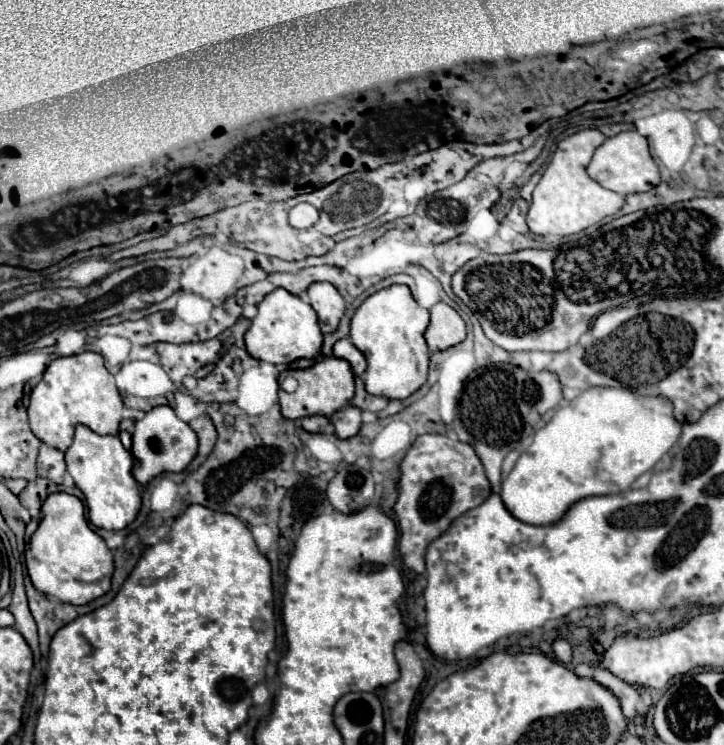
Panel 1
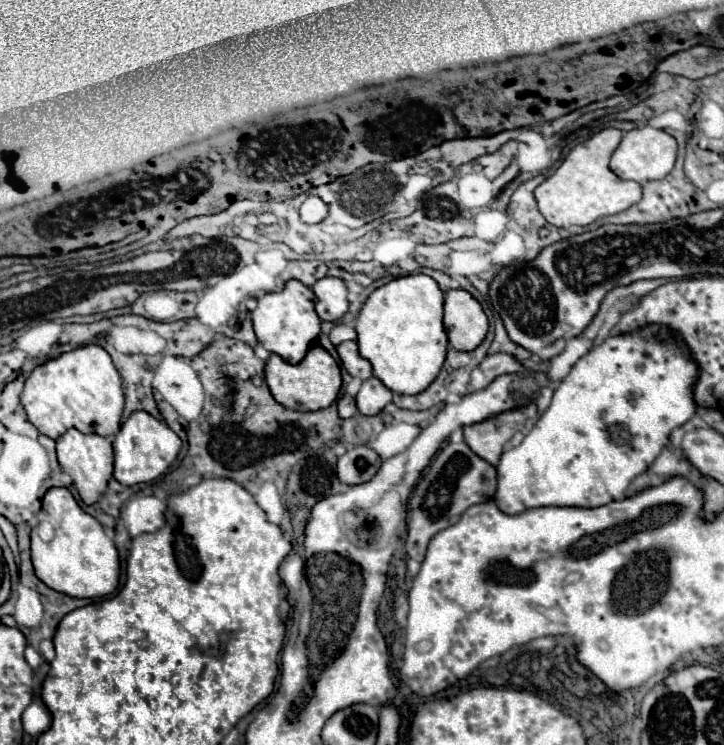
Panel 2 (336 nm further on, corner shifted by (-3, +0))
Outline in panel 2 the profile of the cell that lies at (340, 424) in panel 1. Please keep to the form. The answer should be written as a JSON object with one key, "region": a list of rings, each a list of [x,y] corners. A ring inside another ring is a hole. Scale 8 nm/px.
{"region":[[[376,377],[364,381],[356,395],[356,405],[362,415],[378,415],[390,401],[392,401],[392,391],[386,389],[384,383]]]}

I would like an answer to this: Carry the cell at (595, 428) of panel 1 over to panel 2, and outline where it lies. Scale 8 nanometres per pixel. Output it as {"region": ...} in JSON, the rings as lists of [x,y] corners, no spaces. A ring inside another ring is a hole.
{"region":[[[648,325],[638,333],[630,333],[630,335],[618,335],[618,337],[608,337],[602,345],[594,347],[592,351],[588,351],[570,371],[570,375],[560,383],[560,387],[556,389],[550,407],[546,409],[546,413],[540,415],[540,419],[536,421],[536,425],[532,427],[532,431],[524,437],[524,441],[510,449],[504,451],[502,459],[498,465],[493,465],[497,472],[497,488],[494,494],[494,503],[498,505],[500,511],[508,513],[508,515],[518,515],[524,513],[526,509],[534,509],[534,507],[598,507],[598,505],[606,505],[614,499],[622,499],[626,497],[626,491],[632,483],[632,479],[640,473],[644,473],[652,461],[660,455],[660,451],[670,443],[670,433],[678,427],[682,427],[688,419],[694,417],[696,413],[696,403],[692,399],[692,385],[696,381],[696,369],[698,365],[694,361],[690,361],[688,351],[676,343],[674,339],[666,337],[666,329],[658,327],[658,325]]]}

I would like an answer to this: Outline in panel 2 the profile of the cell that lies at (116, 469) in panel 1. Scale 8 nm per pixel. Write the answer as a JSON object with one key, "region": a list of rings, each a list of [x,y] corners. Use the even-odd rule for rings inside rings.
{"region":[[[70,429],[66,435],[56,439],[56,451],[58,451],[58,463],[64,473],[68,473],[80,493],[80,499],[86,505],[94,505],[102,493],[108,487],[108,481],[114,471],[114,449],[112,443],[96,433],[84,435],[78,429]]]}

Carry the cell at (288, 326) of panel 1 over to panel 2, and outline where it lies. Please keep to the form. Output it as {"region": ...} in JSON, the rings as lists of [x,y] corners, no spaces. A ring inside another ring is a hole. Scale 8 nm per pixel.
{"region":[[[288,281],[282,291],[266,293],[258,299],[258,307],[252,311],[254,333],[270,353],[280,355],[288,363],[300,363],[306,351],[312,347],[320,333],[320,319],[314,311],[316,295],[300,281]]]}

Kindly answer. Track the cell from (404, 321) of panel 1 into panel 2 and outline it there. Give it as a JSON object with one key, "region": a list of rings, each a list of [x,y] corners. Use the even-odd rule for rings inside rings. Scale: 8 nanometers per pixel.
{"region":[[[406,275],[392,279],[370,293],[356,317],[360,355],[374,367],[374,375],[400,395],[422,393],[440,373],[446,357],[448,337],[442,325],[444,293],[428,275]]]}

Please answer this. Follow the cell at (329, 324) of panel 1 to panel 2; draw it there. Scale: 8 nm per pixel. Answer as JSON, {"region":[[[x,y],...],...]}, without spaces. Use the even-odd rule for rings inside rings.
{"region":[[[324,277],[312,287],[316,295],[316,313],[322,321],[338,321],[348,311],[348,291],[342,279]]]}

